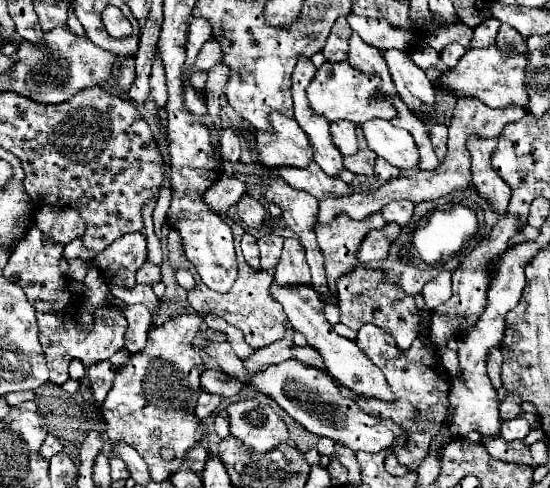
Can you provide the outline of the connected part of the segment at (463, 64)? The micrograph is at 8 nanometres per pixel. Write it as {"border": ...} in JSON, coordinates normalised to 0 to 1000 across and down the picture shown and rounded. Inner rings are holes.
{"border":[[[904,94],[864,98],[849,102],[849,111],[835,123],[827,139],[809,143],[798,156],[795,176],[805,189],[827,193],[831,201],[871,201],[889,221],[918,221],[929,213],[955,217],[958,213],[958,176],[951,172],[955,135],[958,135],[958,111],[915,107]]]}

